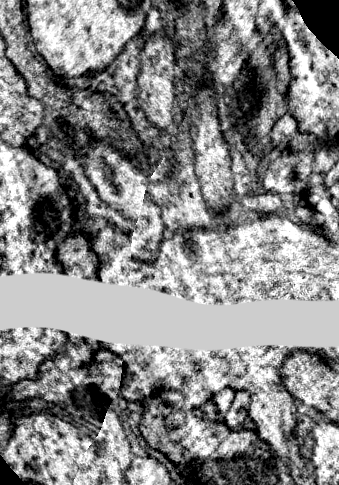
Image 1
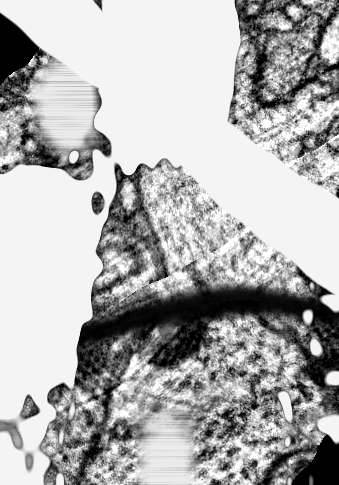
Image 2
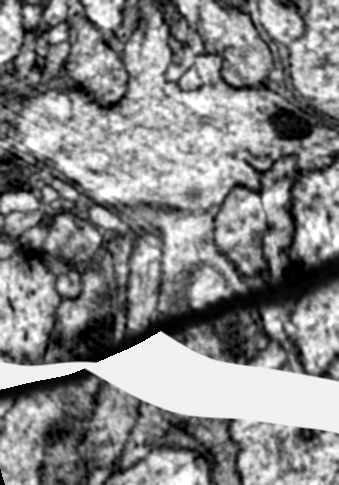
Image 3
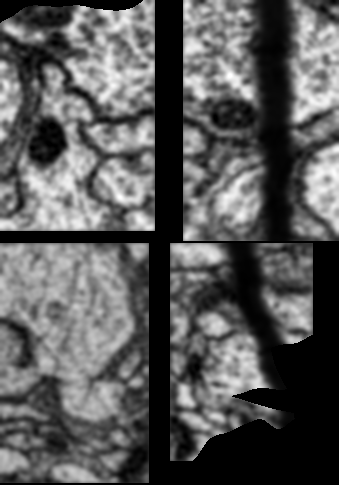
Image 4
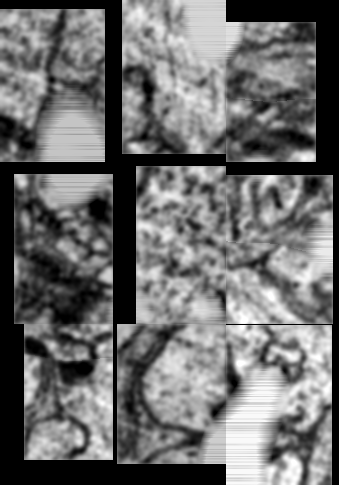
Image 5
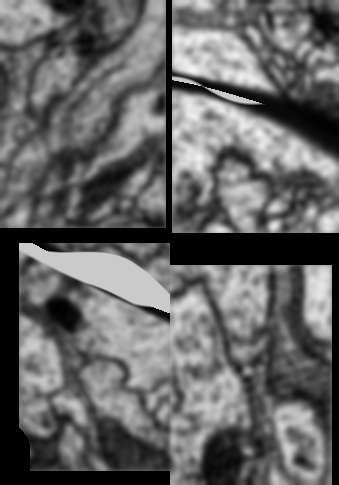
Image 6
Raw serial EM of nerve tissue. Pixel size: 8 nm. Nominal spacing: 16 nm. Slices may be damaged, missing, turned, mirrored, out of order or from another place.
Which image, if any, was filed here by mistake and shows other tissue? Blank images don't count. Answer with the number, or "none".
none

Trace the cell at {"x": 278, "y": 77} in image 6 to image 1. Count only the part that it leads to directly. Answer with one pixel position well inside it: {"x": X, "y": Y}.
{"x": 307, "y": 215}

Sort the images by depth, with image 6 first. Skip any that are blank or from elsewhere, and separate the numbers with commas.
6, 5, 2, 3, 1, 4

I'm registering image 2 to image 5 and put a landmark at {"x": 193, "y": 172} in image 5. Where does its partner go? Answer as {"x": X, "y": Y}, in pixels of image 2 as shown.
{"x": 221, "y": 471}

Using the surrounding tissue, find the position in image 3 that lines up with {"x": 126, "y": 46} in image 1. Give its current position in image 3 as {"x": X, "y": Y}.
{"x": 132, "y": 465}

